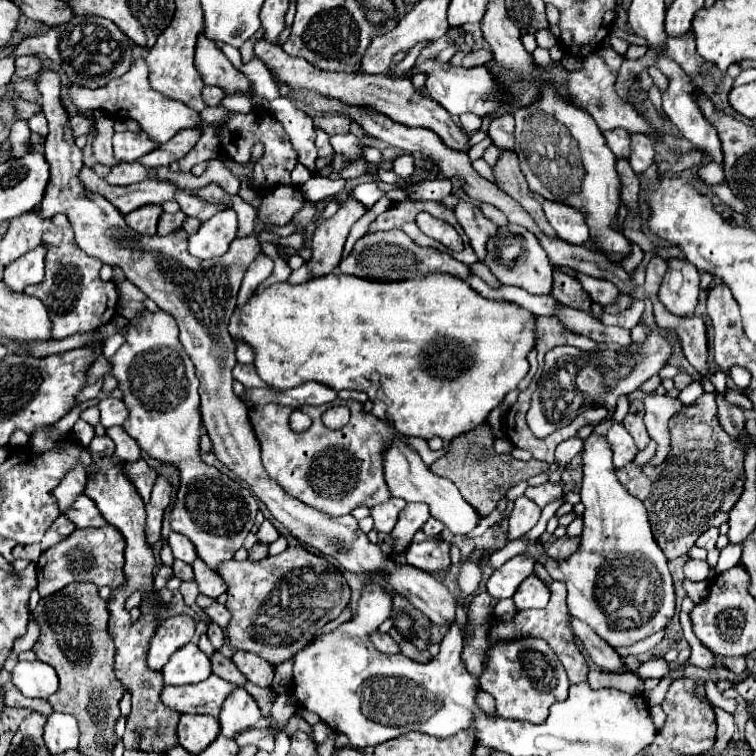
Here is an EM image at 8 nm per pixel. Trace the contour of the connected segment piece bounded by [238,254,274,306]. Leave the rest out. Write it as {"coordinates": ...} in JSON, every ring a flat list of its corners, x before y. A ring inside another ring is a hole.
{"coordinates":[[260,254,256,258,256,262,252,262,248,266,246,276,244,276,244,282,242,282,242,288,240,288,240,294,238,294,238,306,244,304,250,298,250,294,258,288,260,282,264,282,264,278,270,276,272,268,274,268,274,262,270,258,266,258,264,254]]}

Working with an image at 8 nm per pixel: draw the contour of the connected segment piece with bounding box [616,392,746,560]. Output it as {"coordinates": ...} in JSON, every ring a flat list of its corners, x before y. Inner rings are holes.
{"coordinates":[[706,392,696,402,690,406,684,406,678,414,670,418,670,458,662,466,642,466,638,468,636,464,626,464,622,470,616,470,616,476,620,484,634,496,640,498,640,502,646,506,654,538,662,552,666,554,668,560,674,560,678,556,688,554,688,550,694,546,698,536,706,532,712,526,722,526,728,522,728,512,732,506,738,502,742,490,744,490,744,466,742,466,742,446,730,438,722,426,716,422,717,404,714,404,716,394]]}

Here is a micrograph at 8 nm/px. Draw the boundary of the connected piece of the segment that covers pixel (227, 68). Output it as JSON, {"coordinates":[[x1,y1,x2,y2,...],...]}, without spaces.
{"coordinates":[[204,34,198,36,194,64,196,64,204,84,218,86,226,94,246,94,246,96,250,96,250,102,256,110,268,110,268,100,254,92,248,76,242,74,240,70,236,70,230,64,230,60,222,54,222,50,214,42,210,42]]}

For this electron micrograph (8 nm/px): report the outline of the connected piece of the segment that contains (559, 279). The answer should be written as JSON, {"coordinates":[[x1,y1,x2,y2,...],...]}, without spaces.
{"coordinates":[[556,270,554,272,554,288,552,288,552,296,574,310,582,310,582,312,590,312,592,306,592,298,588,296,588,292,584,292,584,288,568,274]]}

